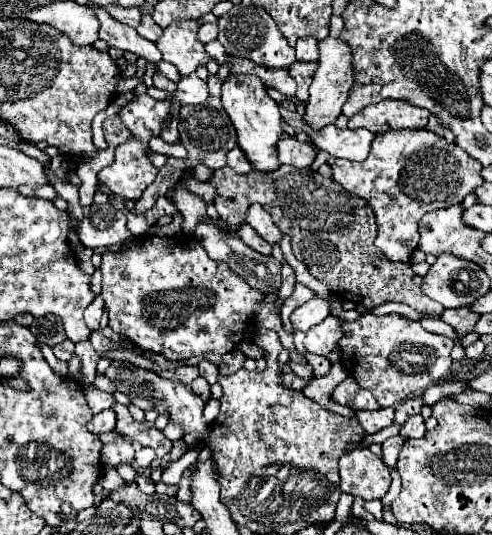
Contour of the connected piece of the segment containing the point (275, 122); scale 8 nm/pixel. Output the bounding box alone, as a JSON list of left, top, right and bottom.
[222,75,282,171]

